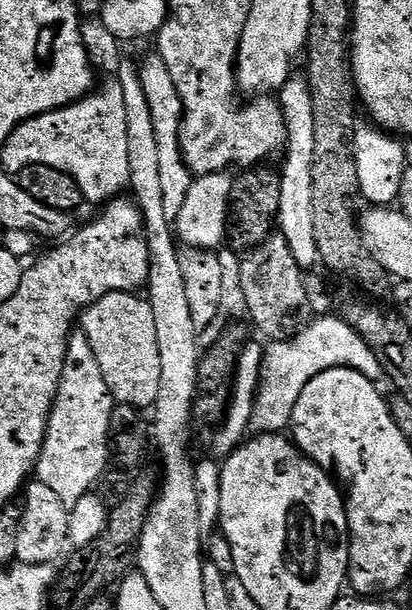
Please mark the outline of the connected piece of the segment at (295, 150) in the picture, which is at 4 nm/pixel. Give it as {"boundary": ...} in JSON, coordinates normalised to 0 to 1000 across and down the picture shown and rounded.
{"boundary":[[[726,123],[701,126],[675,149],[675,164],[689,184],[699,221],[689,270],[680,274],[675,379],[699,397],[716,430],[731,443],[748,444],[748,439],[774,433],[777,413],[769,408],[769,393],[762,392],[762,172],[745,128]]]}

